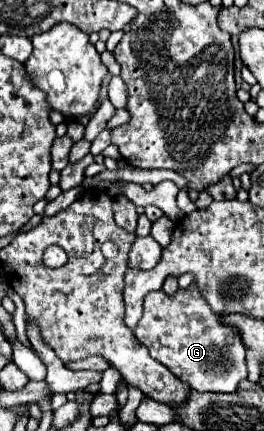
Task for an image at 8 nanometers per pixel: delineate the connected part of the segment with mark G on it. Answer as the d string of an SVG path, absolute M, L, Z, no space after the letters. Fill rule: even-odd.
M195 283L171 297L163 291L149 293L143 303L143 317L135 327L135 337L149 349L153 359L197 391L233 393L237 383L247 377L245 347L239 333L219 323L219 315L209 309Z

